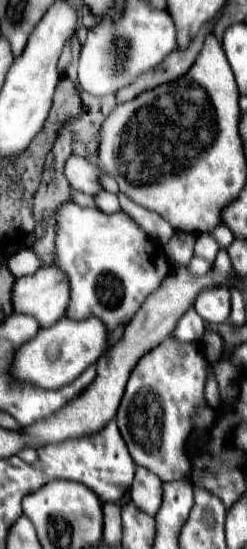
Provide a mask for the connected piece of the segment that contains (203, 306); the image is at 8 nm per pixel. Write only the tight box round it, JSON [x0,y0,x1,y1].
[195,287,229,323]

